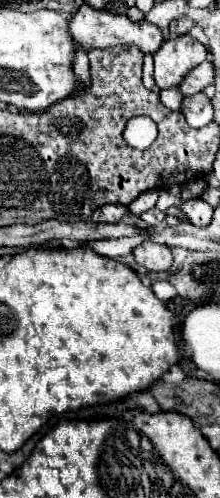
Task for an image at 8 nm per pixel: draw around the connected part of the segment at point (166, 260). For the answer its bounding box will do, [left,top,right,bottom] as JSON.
[134,239,172,271]

